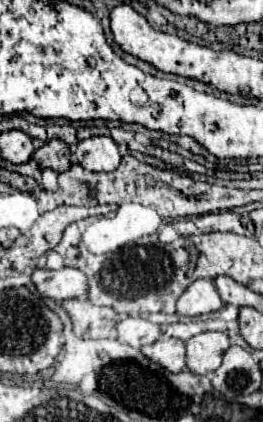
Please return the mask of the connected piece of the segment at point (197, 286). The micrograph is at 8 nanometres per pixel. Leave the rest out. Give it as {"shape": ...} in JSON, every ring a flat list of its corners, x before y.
{"shape":[[198,279,188,289,180,295,176,303,176,313,178,315,202,315,202,313,212,313,220,309,224,303,218,297,218,291,214,289,212,279]]}

